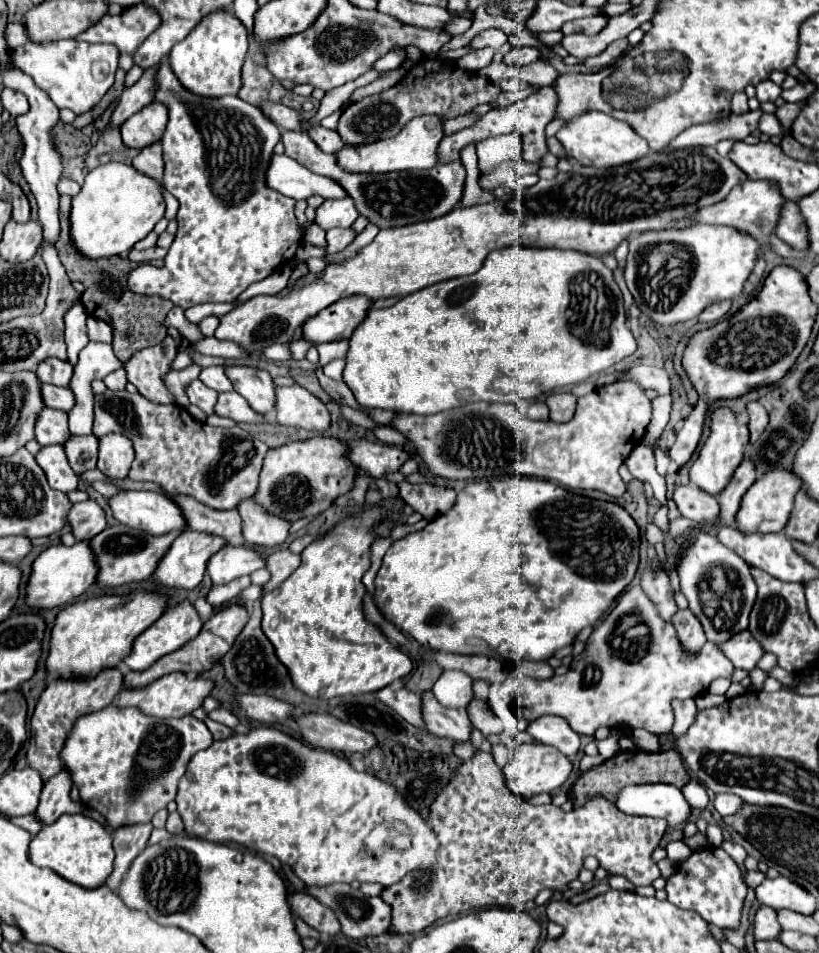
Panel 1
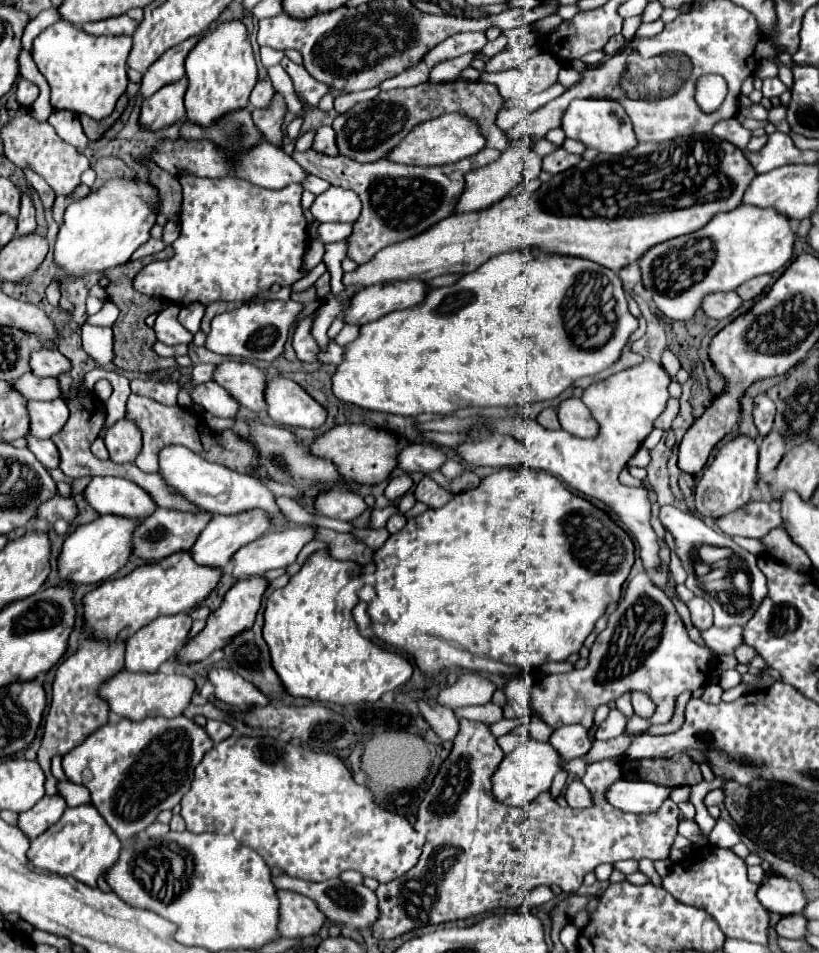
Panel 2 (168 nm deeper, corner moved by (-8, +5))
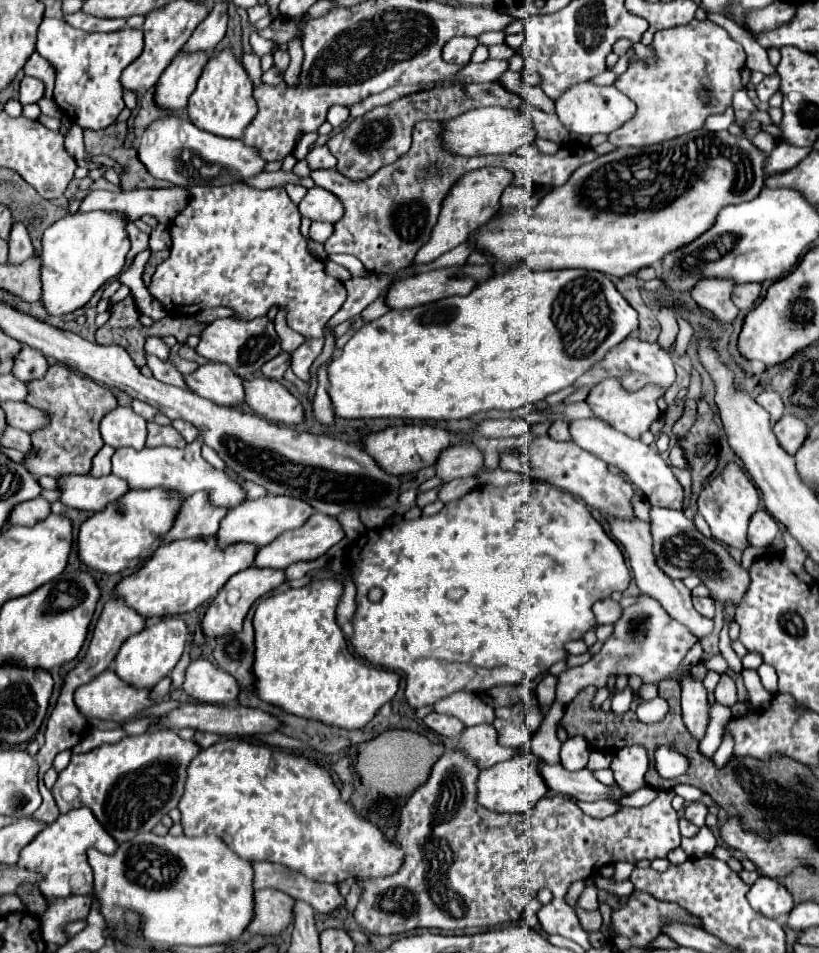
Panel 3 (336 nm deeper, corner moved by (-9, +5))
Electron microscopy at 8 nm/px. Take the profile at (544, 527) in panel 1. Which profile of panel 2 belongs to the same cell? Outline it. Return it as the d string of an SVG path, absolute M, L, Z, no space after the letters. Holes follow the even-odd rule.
M503 468L495 474L481 480L481 484L473 490L455 494L443 508L429 508L425 514L417 518L409 518L405 528L397 534L391 534L389 540L375 552L375 590L377 598L369 604L367 614L371 616L371 630L377 638L385 640L389 646L411 654L417 666L425 674L439 674L449 666L487 672L487 674L517 674L521 670L537 668L543 662L559 662L567 660L569 654L581 650L585 638L593 632L595 622L603 616L609 604L617 604L621 598L621 586L627 580L631 566L635 564L635 544L629 532L621 528L605 510L593 506L587 498L571 492L561 480L547 472L537 472L529 468ZM527 620L539 620L539 626ZM441 636L441 638L439 638Z

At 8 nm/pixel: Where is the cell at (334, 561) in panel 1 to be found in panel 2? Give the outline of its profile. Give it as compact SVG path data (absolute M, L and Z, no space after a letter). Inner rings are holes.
M317 550L307 558L301 570L291 576L287 586L273 590L273 594L267 598L263 638L269 644L273 668L291 696L323 700L341 706L353 702L377 702L383 692L397 690L411 678L413 664L407 656L375 644L357 630L351 610L359 602L357 590L365 584L361 568L363 566L357 562L335 560L331 552Z

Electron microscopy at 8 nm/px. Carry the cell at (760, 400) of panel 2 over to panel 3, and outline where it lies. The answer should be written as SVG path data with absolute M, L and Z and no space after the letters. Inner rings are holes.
M764 390L764 392L756 398L756 402L758 402L762 408L766 408L766 412L768 412L770 418L772 418L772 422L776 422L778 418L782 418L782 414L784 414L784 404L782 404L782 398L778 396L778 392L774 392L774 390Z

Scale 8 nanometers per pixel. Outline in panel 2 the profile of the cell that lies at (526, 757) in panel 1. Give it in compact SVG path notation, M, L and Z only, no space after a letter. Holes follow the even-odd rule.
M525 740L503 758L497 772L493 774L493 796L495 800L509 806L525 806L539 794L547 792L555 774L559 774L561 770L561 756L557 756L555 748L549 742Z

